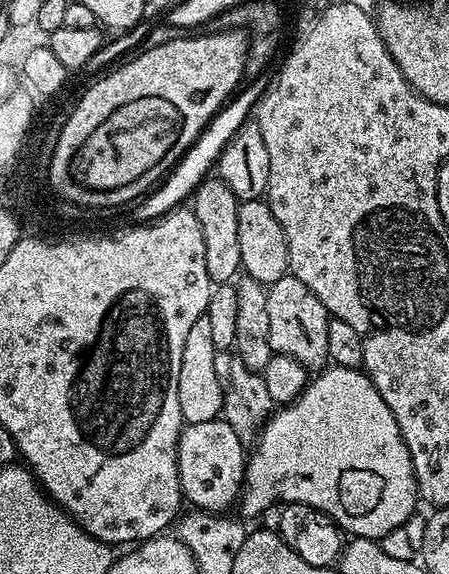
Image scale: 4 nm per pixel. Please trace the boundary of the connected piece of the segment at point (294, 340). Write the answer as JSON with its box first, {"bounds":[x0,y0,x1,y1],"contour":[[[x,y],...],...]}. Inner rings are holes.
{"bounds":[267,274,331,370],"contour":[[[292,274],[281,276],[267,287],[269,344],[271,351],[279,356],[296,358],[307,370],[318,370],[328,360],[328,324],[331,315],[325,306]]]}

